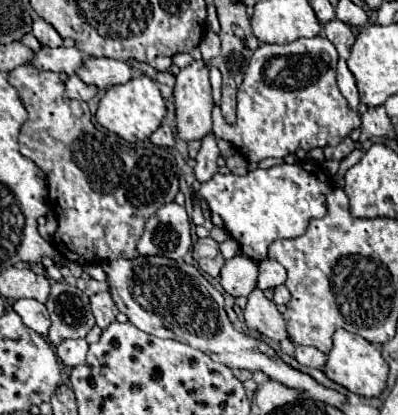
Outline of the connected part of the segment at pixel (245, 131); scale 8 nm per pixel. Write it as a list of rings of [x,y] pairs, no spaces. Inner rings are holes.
[[[317,35],[317,37],[311,37],[311,39],[301,37],[301,39],[295,39],[293,43],[285,43],[285,45],[259,45],[259,47],[255,49],[255,53],[253,53],[249,65],[247,65],[243,83],[241,83],[241,87],[239,87],[239,91],[237,91],[237,121],[235,121],[235,125],[226,124],[224,118],[222,118],[219,106],[214,105],[212,111],[212,132],[216,137],[223,137],[223,139],[231,141],[247,161],[255,161],[255,163],[259,163],[259,161],[263,161],[263,159],[267,159],[267,157],[285,157],[285,155],[295,153],[297,149],[311,151],[311,149],[315,149],[315,147],[339,145],[355,127],[361,125],[361,117],[357,115],[357,111],[353,111],[353,109],[349,107],[347,99],[341,95],[341,91],[339,91],[339,87],[337,87],[337,81],[335,81],[335,75],[337,75],[335,71],[337,71],[337,51],[335,51],[333,43],[331,43],[325,35]]]

